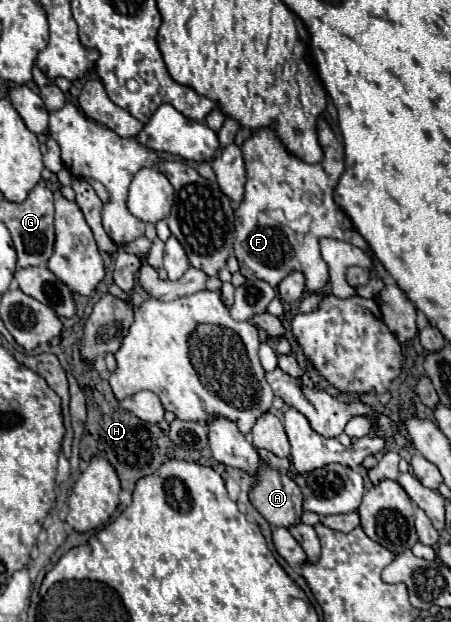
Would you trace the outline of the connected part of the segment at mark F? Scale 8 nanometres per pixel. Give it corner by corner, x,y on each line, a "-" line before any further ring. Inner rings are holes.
324,116
318,118
316,132
318,144
324,152
324,158
316,164
306,164
298,156
288,152
288,148
280,142
274,130
268,128
256,130
254,136
242,144
248,180
244,186
244,200
240,202
234,220
234,252
238,256
240,272
244,274
244,278
260,278
272,288
276,288
292,270
300,270
306,276
306,288
310,292
320,292
328,282
328,264
320,256
320,238
344,240
370,254
366,240
358,234
344,210
340,210
340,206
334,202
334,188
344,172
344,148
336,140
-
282,198
296,198
296,210
300,210
298,198
314,198
314,214
312,210
304,208
310,216
298,218
308,224
302,224
294,230
270,218
268,210
282,208

